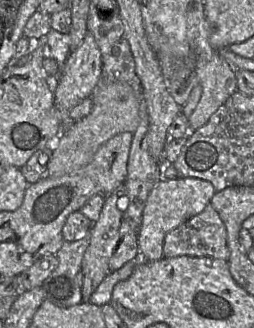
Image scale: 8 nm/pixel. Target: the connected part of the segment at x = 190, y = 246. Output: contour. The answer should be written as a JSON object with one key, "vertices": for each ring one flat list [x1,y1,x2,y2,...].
{"vertices":[[210,202,201,213,166,234,163,255,166,258,193,256,229,260,227,230]]}

